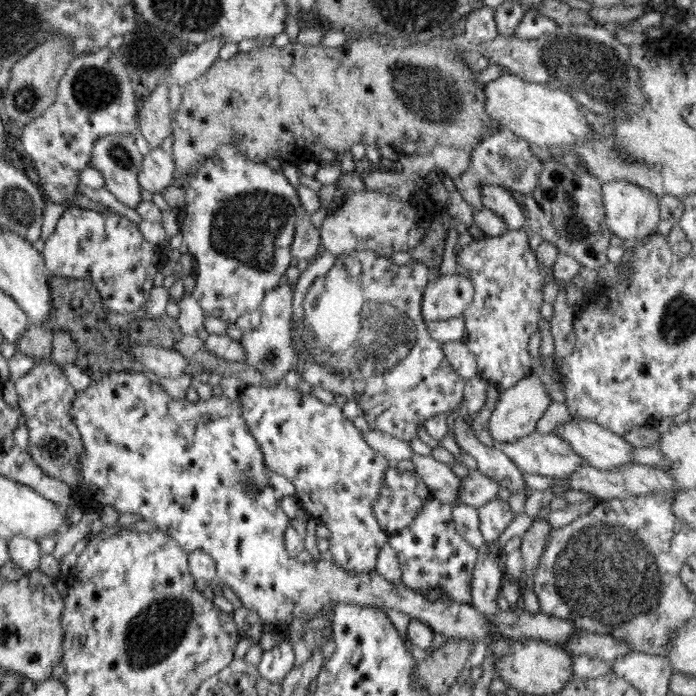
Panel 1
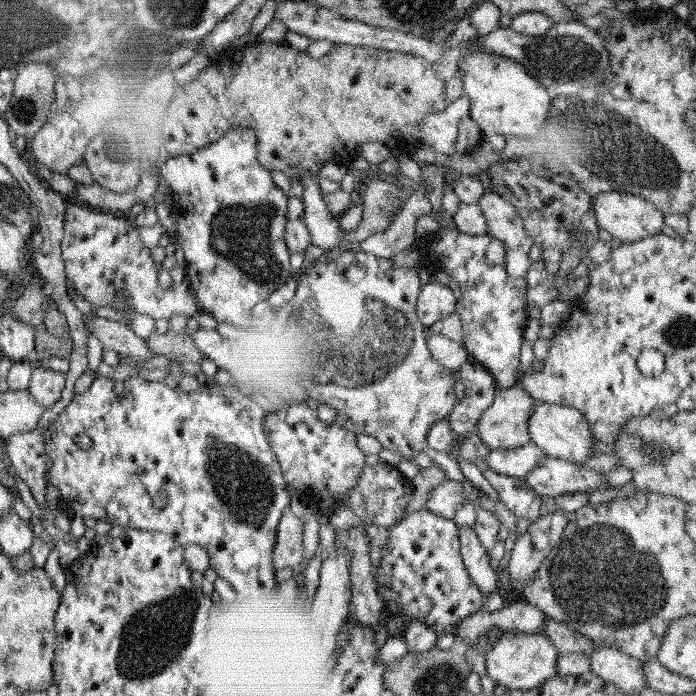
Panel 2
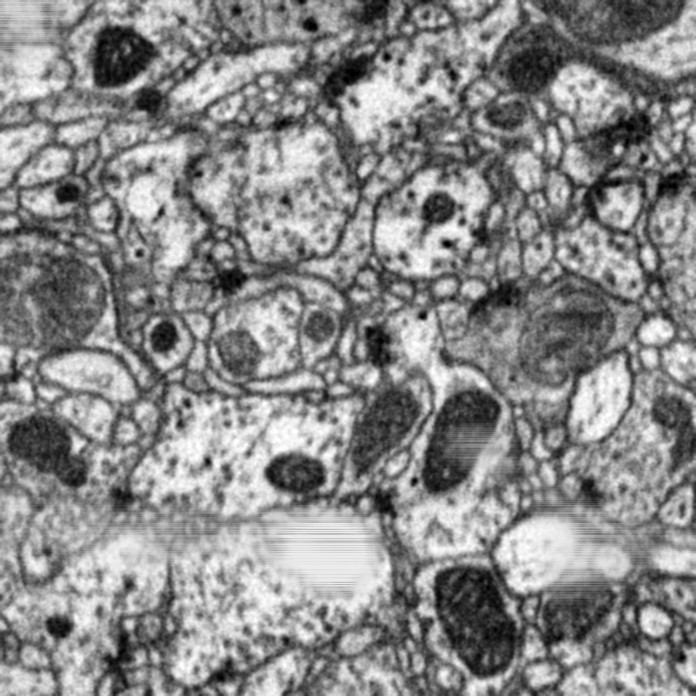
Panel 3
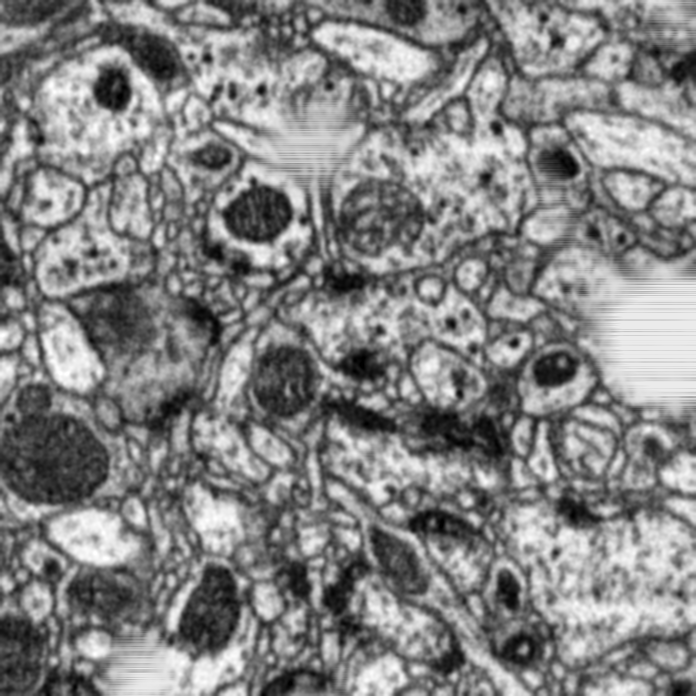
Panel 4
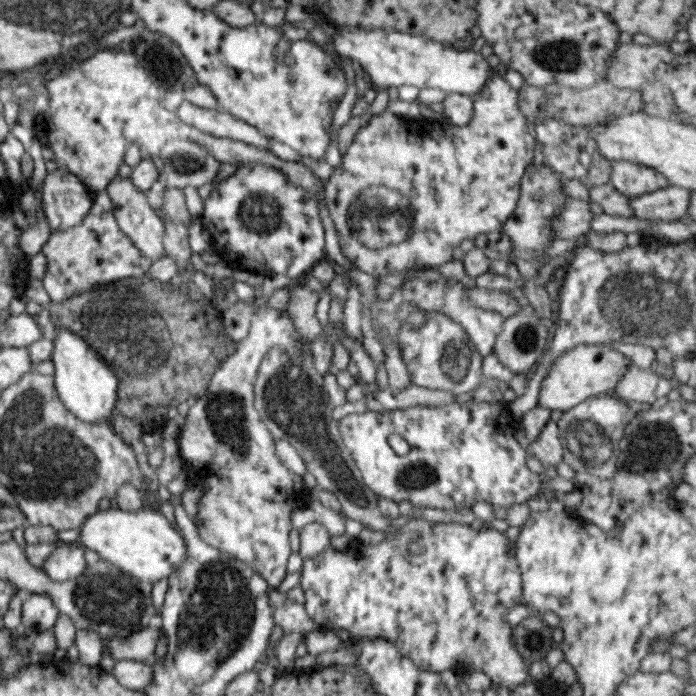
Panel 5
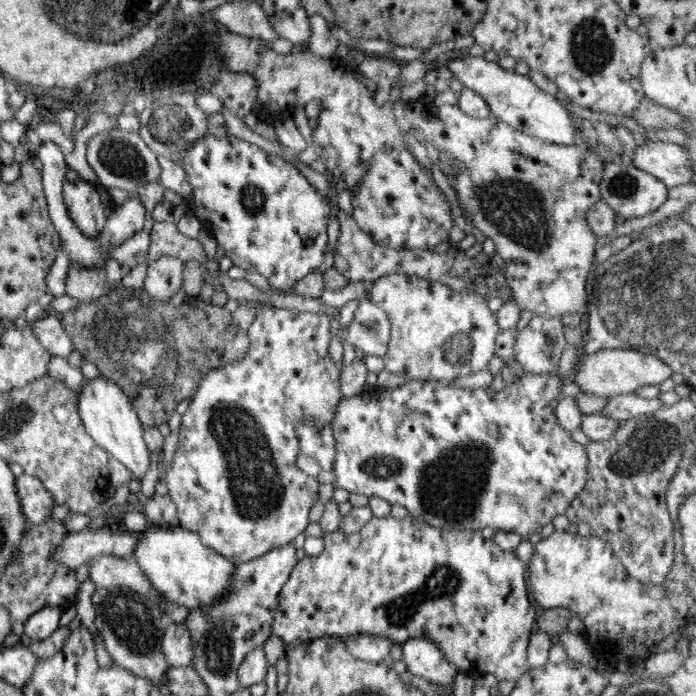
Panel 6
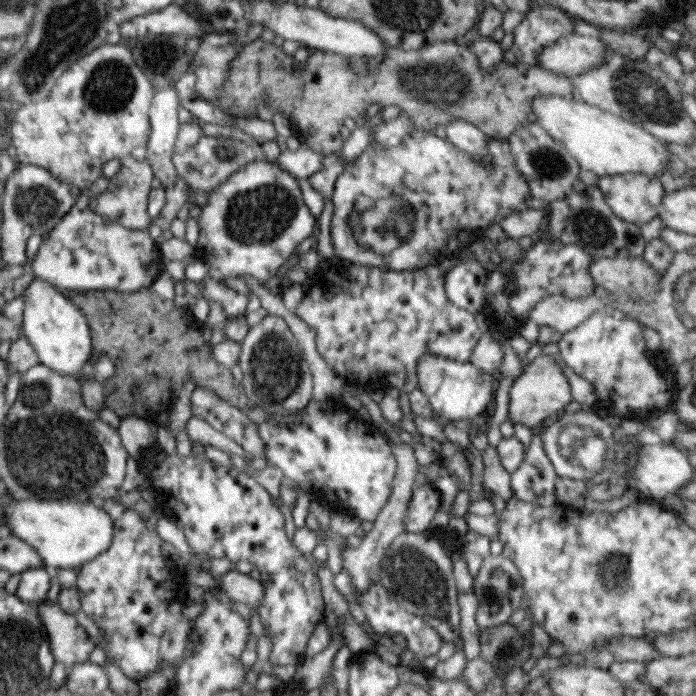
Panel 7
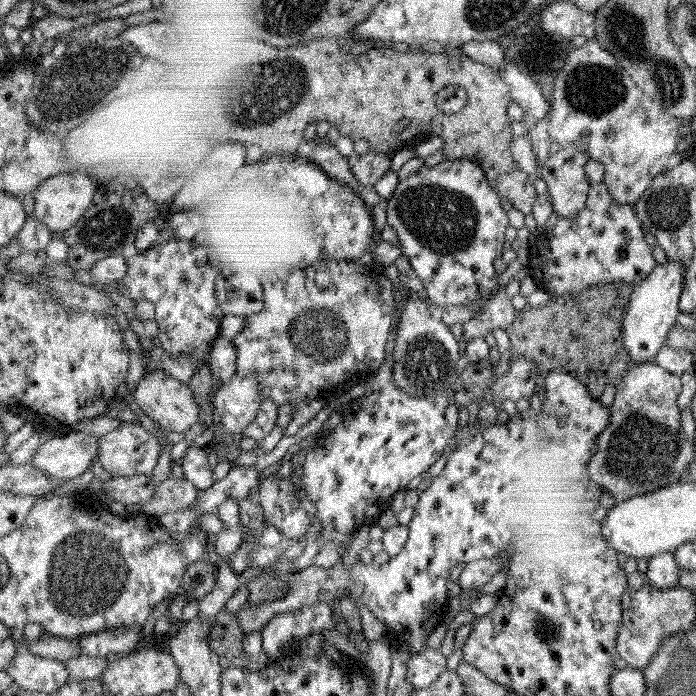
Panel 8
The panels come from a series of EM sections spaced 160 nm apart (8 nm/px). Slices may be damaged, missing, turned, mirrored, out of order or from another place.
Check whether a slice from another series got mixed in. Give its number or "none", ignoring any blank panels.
none

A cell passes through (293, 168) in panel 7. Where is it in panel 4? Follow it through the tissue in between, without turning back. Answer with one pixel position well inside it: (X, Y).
(254, 144)

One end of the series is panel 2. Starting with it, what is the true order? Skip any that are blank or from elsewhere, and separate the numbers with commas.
2, 1, 8, 7, 4, 5, 3, 6

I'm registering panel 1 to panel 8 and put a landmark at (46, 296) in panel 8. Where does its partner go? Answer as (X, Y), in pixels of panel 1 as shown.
(649, 296)

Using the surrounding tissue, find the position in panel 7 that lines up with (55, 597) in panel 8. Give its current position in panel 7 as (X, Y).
(640, 597)

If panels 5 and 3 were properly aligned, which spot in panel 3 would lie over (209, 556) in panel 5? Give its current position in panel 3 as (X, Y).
(486, 556)

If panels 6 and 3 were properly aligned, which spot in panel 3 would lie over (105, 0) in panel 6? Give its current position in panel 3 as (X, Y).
(590, 0)

